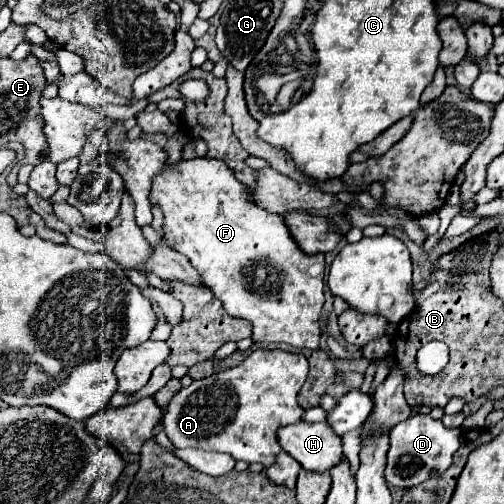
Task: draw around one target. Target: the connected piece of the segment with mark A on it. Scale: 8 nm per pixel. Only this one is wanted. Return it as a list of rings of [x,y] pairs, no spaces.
[[[256,350],[240,366],[220,370],[208,378],[194,380],[188,388],[182,388],[166,406],[162,428],[176,448],[218,450],[230,454],[234,460],[244,460],[248,464],[260,462],[264,468],[268,468],[272,466],[272,462],[276,462],[276,454],[282,450],[276,438],[278,428],[302,422],[304,410],[298,406],[296,396],[306,376],[308,360],[304,356],[290,354],[284,350]]]

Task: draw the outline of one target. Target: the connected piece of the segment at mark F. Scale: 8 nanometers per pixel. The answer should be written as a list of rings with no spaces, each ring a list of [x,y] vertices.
[[[194,158],[194,160],[182,160],[176,168],[166,166],[162,170],[162,174],[154,178],[150,198],[152,198],[152,204],[160,204],[160,208],[164,210],[164,238],[166,238],[168,246],[172,246],[174,250],[178,250],[190,258],[194,270],[200,274],[200,278],[204,278],[204,284],[212,290],[212,294],[216,294],[216,298],[220,298],[220,302],[228,314],[248,318],[252,322],[252,340],[254,342],[286,342],[296,348],[300,348],[300,346],[314,348],[314,350],[320,348],[320,338],[322,338],[320,310],[324,306],[324,264],[326,264],[324,258],[326,256],[324,254],[312,254],[312,256],[304,254],[300,250],[300,246],[296,246],[296,240],[292,238],[292,234],[288,234],[288,226],[286,226],[284,218],[280,214],[272,214],[272,212],[264,210],[262,206],[256,206],[256,202],[252,202],[252,196],[248,194],[248,188],[236,180],[232,170],[222,160]]]

